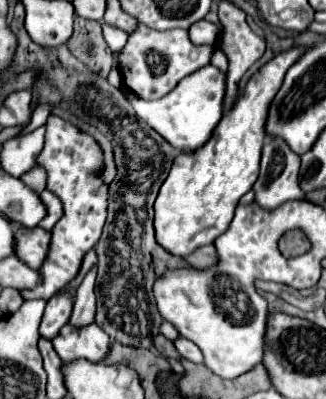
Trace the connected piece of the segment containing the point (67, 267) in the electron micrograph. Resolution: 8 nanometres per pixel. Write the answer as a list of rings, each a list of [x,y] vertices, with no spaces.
[[[49,116],[45,124],[45,146],[37,164],[47,170],[47,188],[63,202],[63,216],[53,226],[51,250],[47,262],[39,270],[43,274],[43,282],[33,290],[23,290],[21,294],[25,300],[49,300],[57,290],[71,282],[79,272],[85,252],[95,246],[97,232],[103,230],[107,218],[107,184],[93,176],[93,172],[101,168],[101,150],[89,134],[57,116]]]

